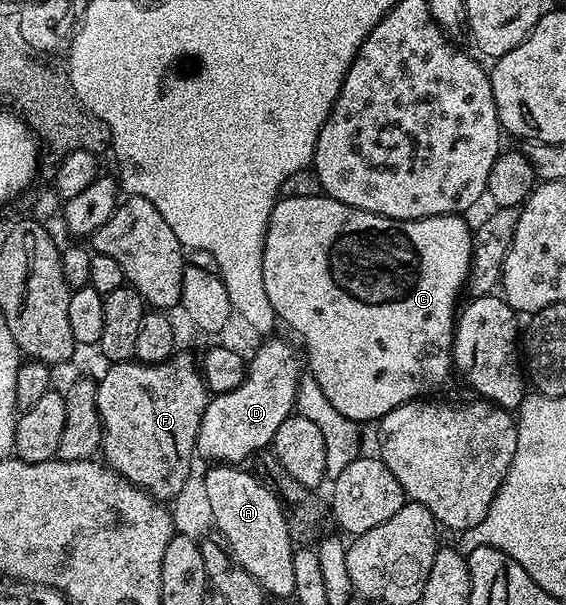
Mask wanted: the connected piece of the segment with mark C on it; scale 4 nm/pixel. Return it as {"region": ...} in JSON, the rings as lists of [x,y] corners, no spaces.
{"region":[[[326,195],[306,197],[305,199],[293,199],[292,197],[280,196],[279,200],[275,202],[273,211],[269,215],[267,234],[265,235],[265,243],[263,244],[263,274],[265,275],[265,291],[269,294],[269,303],[273,303],[273,311],[275,312],[276,318],[278,318],[282,324],[284,321],[284,323],[303,340],[303,345],[307,348],[307,361],[305,357],[306,368],[307,365],[311,368],[308,369],[309,375],[313,379],[317,379],[317,384],[321,386],[321,391],[325,391],[325,399],[329,399],[329,403],[333,403],[333,407],[337,407],[337,411],[341,411],[341,415],[345,415],[349,420],[360,423],[366,423],[366,421],[372,421],[372,423],[378,422],[385,415],[389,415],[389,411],[393,411],[398,405],[403,405],[407,401],[423,399],[428,395],[434,394],[431,393],[434,389],[441,388],[442,385],[450,379],[451,375],[453,376],[452,349],[454,347],[457,306],[460,304],[459,292],[464,292],[471,263],[473,229],[470,224],[467,226],[467,219],[466,216],[456,215],[454,213],[450,213],[449,215],[437,215],[436,217],[426,217],[425,219],[405,219],[404,221],[401,219],[389,219],[388,217],[382,217],[376,213],[361,211],[357,207],[349,207],[345,203],[341,203],[337,199]]]}

